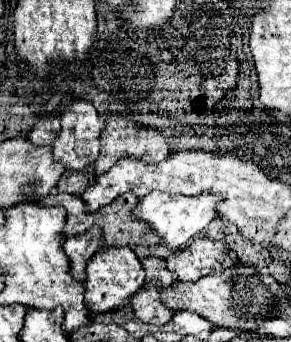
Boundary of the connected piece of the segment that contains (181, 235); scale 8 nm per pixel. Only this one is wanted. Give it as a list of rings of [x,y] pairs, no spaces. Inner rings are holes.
[[[150,192],[144,198],[140,198],[140,204],[134,210],[134,216],[150,224],[162,236],[162,244],[172,248],[182,248],[194,236],[206,228],[216,218],[216,206],[222,202],[222,194],[218,192],[200,192],[196,196],[182,196],[182,194],[170,194],[170,192]]]

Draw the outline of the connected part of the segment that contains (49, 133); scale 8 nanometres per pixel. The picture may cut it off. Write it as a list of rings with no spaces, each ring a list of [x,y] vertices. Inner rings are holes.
[[[46,116],[46,118],[38,120],[32,126],[28,138],[30,138],[32,144],[46,146],[46,144],[52,144],[56,140],[58,132],[60,132],[60,120],[58,120],[58,116]]]

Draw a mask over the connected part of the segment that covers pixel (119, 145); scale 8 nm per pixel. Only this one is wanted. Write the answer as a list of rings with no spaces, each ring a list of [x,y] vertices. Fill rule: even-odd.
[[[108,118],[106,124],[104,124],[104,130],[102,130],[102,148],[100,148],[100,156],[96,160],[96,172],[102,174],[102,172],[110,170],[124,156],[158,164],[168,154],[170,154],[168,142],[166,142],[164,134],[158,128],[146,126],[142,122],[128,120],[128,118]]]

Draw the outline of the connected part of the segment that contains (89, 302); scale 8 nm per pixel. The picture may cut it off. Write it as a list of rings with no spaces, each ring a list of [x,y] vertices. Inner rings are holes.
[[[102,246],[86,264],[86,298],[84,304],[92,316],[124,306],[124,302],[142,288],[144,268],[130,246]]]

